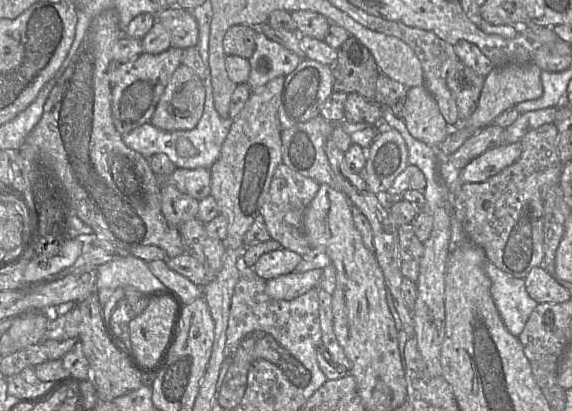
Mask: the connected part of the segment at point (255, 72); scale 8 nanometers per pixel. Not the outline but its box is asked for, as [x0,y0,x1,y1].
[246,33,301,90]

